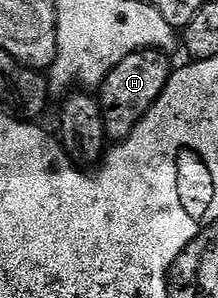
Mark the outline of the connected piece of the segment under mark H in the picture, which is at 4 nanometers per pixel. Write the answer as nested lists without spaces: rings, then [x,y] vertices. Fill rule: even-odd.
[[[137,50],[129,54],[102,81],[100,101],[106,120],[106,132],[111,139],[121,140],[128,137],[136,123],[149,112],[150,107],[164,92],[166,81],[170,79],[172,65],[167,55],[160,50]],[[102,93],[102,94],[101,94]]]

